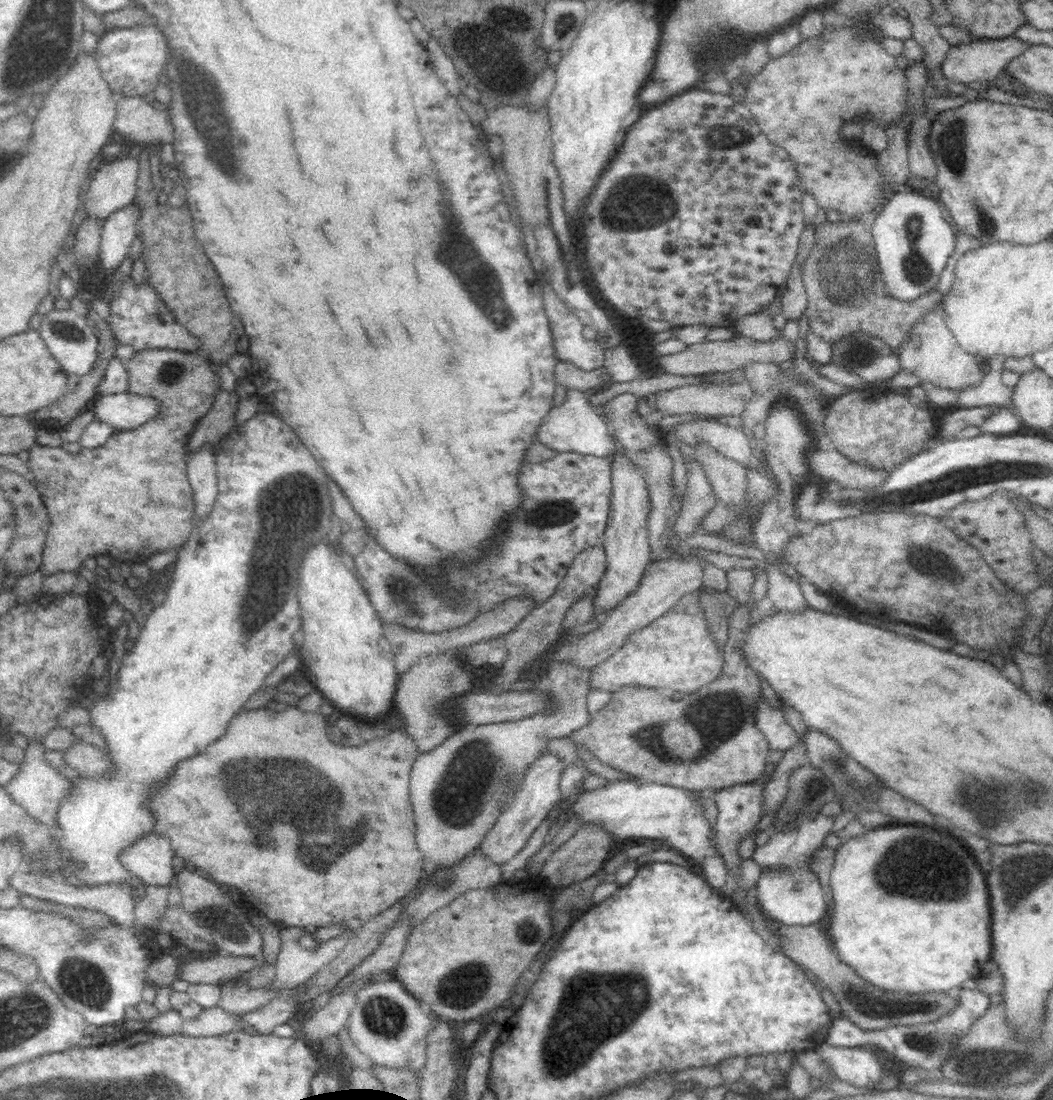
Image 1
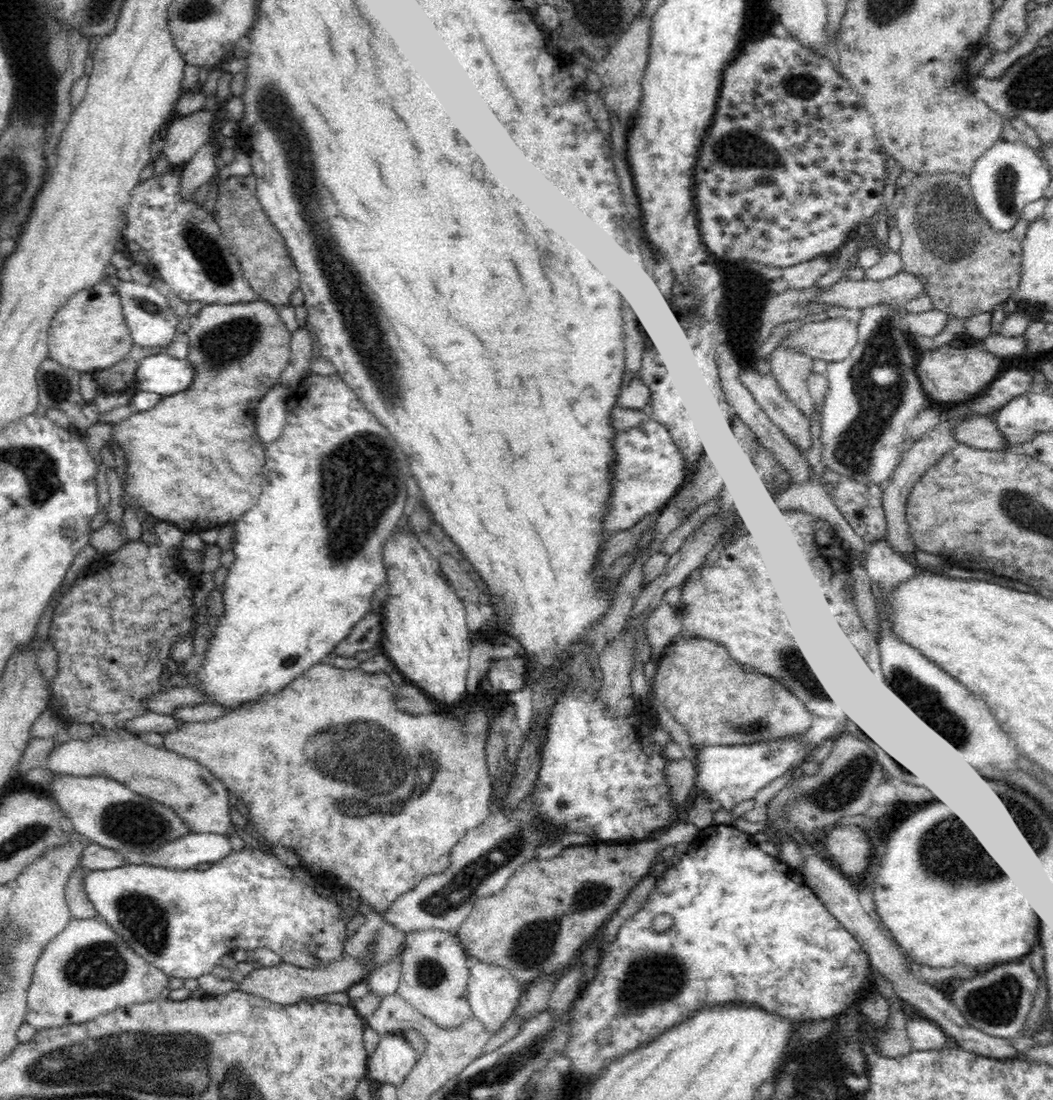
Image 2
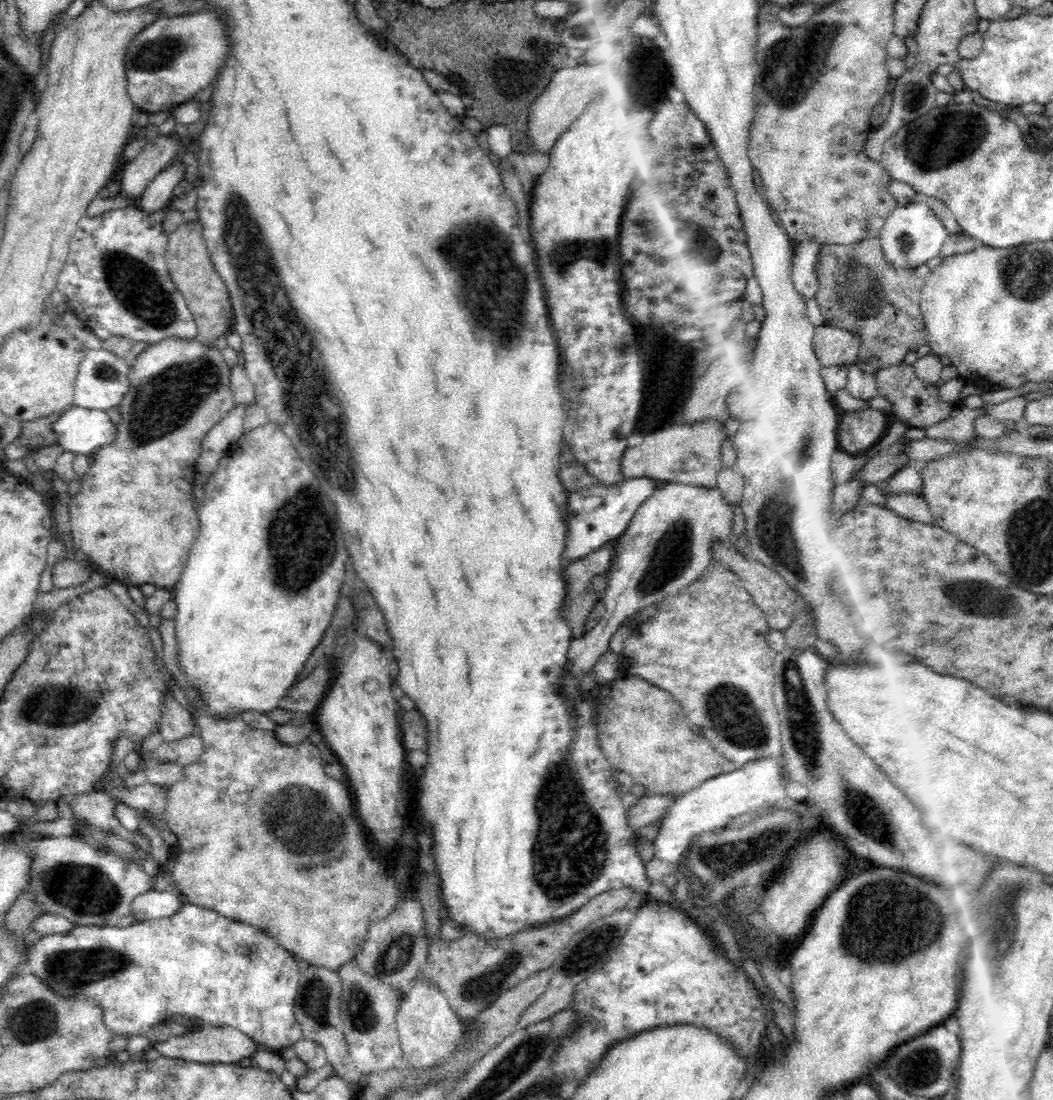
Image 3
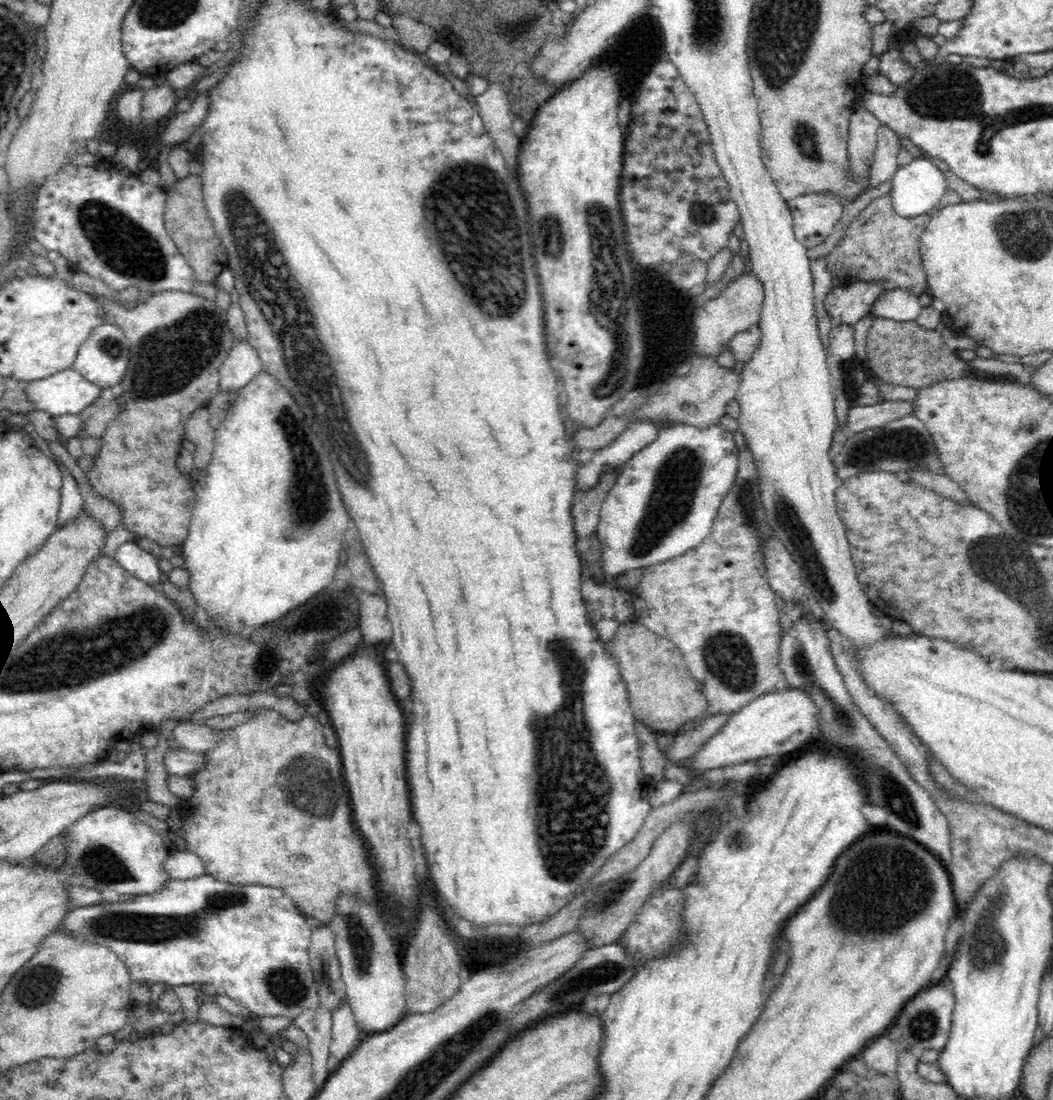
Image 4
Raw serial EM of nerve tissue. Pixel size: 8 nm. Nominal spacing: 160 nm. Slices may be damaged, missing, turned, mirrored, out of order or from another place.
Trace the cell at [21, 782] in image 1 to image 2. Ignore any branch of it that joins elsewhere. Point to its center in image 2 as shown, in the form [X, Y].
[198, 797]

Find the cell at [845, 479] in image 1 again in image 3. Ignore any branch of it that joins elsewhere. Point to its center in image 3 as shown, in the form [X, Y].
[912, 507]

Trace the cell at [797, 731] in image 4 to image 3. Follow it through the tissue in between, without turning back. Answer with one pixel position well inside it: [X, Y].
[763, 784]

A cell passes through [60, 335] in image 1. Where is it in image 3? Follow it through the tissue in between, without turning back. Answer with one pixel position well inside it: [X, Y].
[103, 379]

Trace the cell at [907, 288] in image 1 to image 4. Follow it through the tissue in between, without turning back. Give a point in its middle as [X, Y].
[918, 189]

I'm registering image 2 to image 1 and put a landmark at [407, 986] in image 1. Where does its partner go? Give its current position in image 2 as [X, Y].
[468, 944]

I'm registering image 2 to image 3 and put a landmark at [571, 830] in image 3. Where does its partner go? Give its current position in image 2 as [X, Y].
[633, 782]

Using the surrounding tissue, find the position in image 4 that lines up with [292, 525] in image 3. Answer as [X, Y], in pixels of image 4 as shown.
[290, 479]

